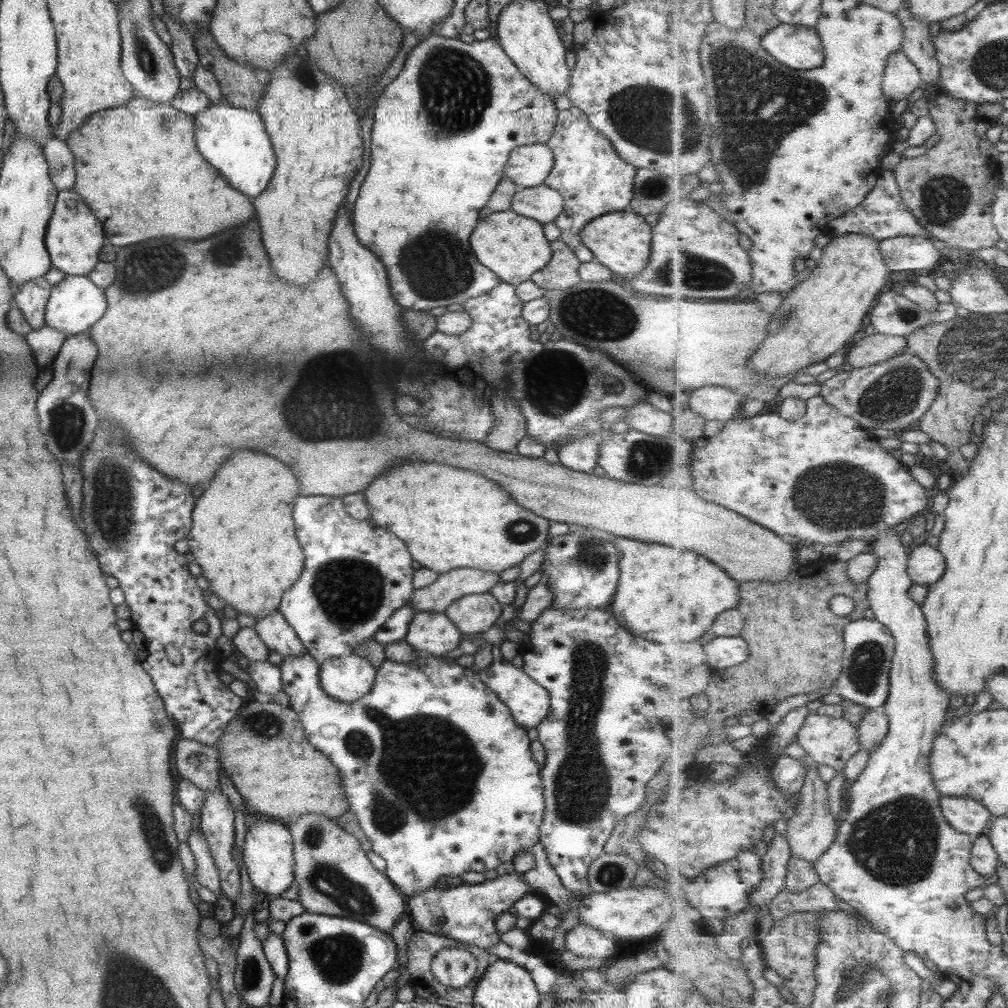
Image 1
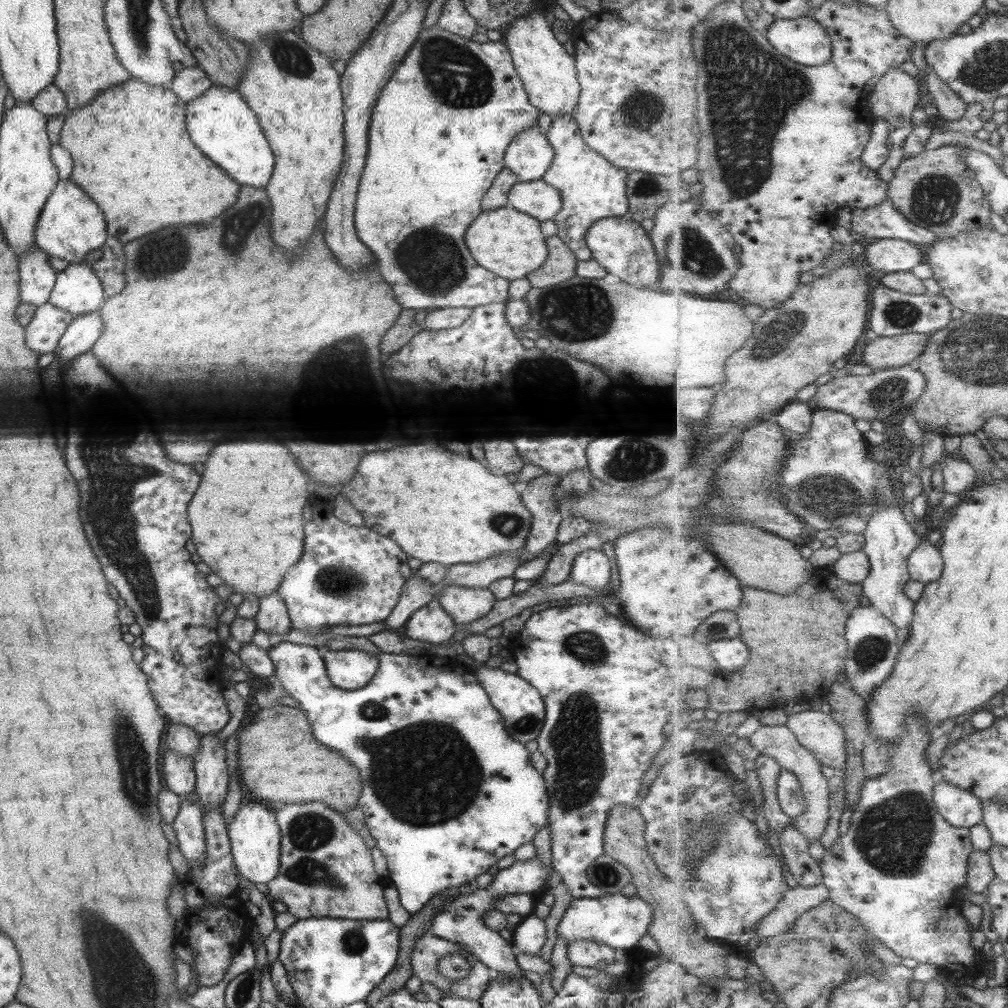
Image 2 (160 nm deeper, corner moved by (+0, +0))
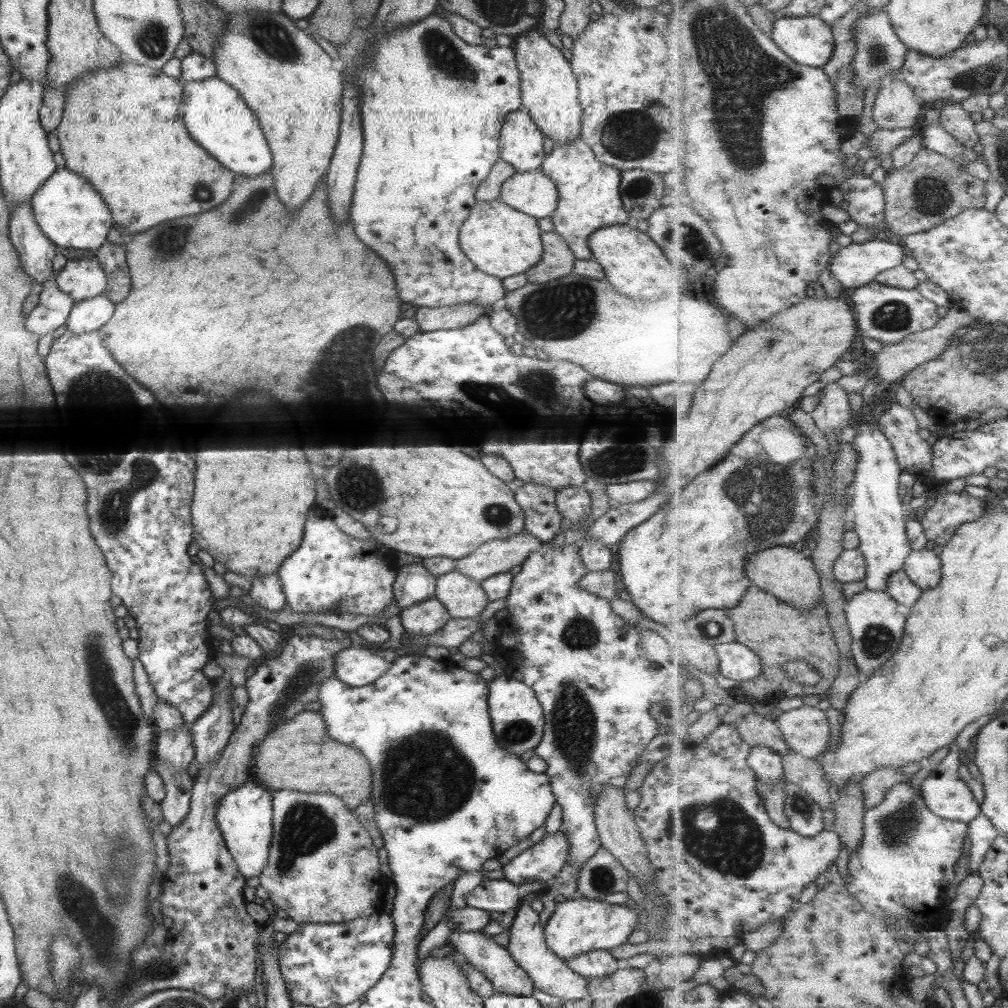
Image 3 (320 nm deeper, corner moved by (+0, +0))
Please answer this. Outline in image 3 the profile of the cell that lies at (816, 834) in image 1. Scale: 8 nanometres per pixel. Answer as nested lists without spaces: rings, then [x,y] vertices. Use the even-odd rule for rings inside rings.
[[[757,713],[746,714],[736,722],[736,728],[744,742],[752,747],[767,745],[773,747],[775,752],[786,757],[792,748],[785,743],[783,731],[779,729],[779,724],[766,715]]]

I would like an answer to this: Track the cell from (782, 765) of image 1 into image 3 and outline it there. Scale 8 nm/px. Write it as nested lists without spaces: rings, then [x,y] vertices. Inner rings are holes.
[[[788,782],[786,813],[792,830],[803,836],[817,836],[825,830],[821,805],[813,800],[798,784]]]

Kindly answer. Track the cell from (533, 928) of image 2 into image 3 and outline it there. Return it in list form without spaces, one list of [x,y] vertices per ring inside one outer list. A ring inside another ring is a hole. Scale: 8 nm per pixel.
[[[521,894],[521,900],[508,919],[510,936],[504,948],[509,956],[517,963],[519,968],[532,980],[532,986],[549,993],[557,998],[567,998],[569,1000],[579,1000],[589,994],[589,979],[575,974],[565,961],[557,958],[546,946],[543,940],[543,931],[537,919],[538,913],[532,909],[532,902],[537,898],[537,894]]]

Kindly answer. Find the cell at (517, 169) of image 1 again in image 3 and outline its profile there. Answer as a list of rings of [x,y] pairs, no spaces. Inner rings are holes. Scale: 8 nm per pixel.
[[[522,108],[511,110],[499,128],[499,159],[511,165],[515,172],[540,169],[545,156],[543,135]]]

